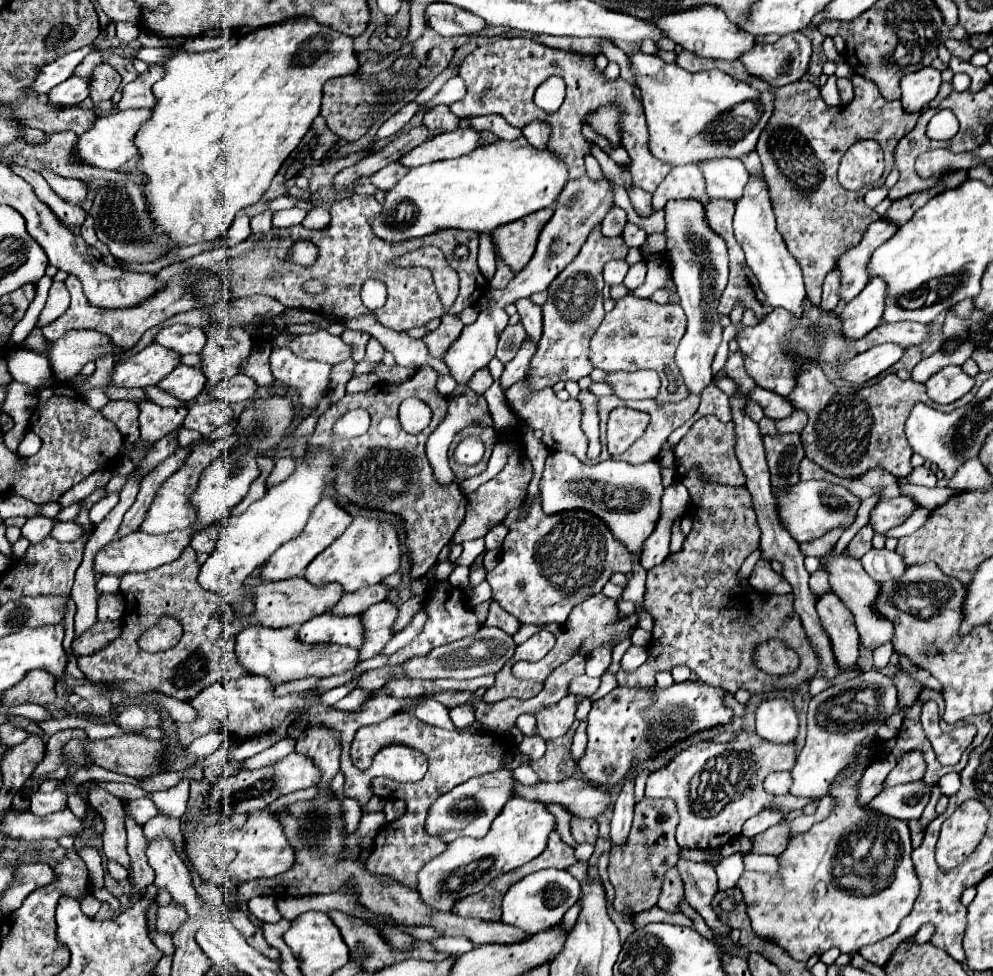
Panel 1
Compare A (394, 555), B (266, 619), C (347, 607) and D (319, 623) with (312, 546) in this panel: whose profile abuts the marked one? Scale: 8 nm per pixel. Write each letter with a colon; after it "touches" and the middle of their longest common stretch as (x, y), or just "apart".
A: touches (327, 546)
B: touches (283, 579)
C: apart
D: apart

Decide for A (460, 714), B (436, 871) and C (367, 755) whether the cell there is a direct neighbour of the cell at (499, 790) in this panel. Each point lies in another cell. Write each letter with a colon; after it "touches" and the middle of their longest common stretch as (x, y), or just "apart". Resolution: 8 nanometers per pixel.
A: apart
B: touches (487, 830)
C: touches (447, 792)

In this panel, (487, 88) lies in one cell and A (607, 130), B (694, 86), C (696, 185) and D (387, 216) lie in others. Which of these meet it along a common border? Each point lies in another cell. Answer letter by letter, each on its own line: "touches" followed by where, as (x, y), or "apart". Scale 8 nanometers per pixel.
A: touches (619, 118)
B: touches (648, 137)
C: touches (662, 181)
D: touches (563, 160)

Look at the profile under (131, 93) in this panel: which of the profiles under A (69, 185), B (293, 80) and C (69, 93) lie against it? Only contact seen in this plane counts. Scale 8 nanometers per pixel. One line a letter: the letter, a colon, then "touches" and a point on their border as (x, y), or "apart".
A: apart
B: touches (154, 83)
C: apart

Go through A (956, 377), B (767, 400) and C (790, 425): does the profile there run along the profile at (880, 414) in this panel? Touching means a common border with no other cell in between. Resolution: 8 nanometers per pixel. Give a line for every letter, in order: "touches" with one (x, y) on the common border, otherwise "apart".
A: touches (927, 394)
B: touches (791, 403)
C: touches (807, 418)

